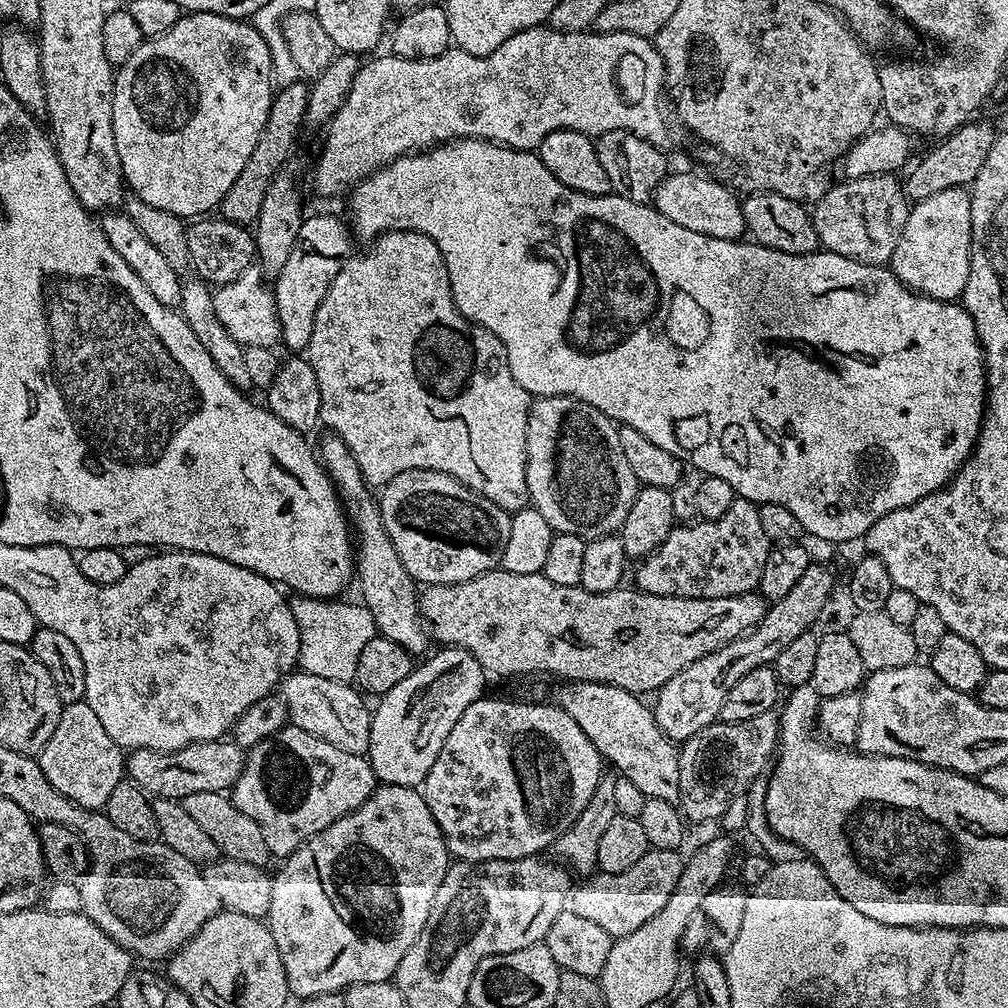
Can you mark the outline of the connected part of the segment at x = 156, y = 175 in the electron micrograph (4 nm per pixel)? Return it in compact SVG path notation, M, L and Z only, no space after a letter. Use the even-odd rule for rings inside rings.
M194 12L181 15L180 21L166 34L145 39L144 44L138 46L134 54L130 54L128 61L119 65L112 89L114 146L118 146L118 158L122 166L124 182L130 189L131 195L142 198L142 202L150 202L150 206L158 206L158 210L170 210L170 214L181 218L200 218L219 209L224 195L230 190L230 186L234 186L234 182L238 182L242 174L242 166L246 166L250 154L254 154L258 146L260 131L266 126L266 114L270 114L273 95L270 46L266 46L266 38L262 38L262 34L258 34L256 27L247 19L232 20L228 16Z

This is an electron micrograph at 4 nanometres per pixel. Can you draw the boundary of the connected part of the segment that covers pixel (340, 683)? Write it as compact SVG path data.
M296 670L284 677L278 694L286 702L289 721L295 727L306 730L306 734L314 734L314 738L322 738L350 754L362 756L367 753L370 742L372 712L369 705L364 705L365 697L351 683L344 683L343 679L318 678L318 674Z

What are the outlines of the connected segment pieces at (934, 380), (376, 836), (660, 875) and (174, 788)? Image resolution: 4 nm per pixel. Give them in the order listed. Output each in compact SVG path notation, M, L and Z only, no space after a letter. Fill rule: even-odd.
M449 140L446 144L437 144L434 148L429 148L422 152L414 152L406 156L400 156L397 160L390 161L386 167L380 168L373 172L359 184L351 189L348 200L348 216L350 221L350 232L357 241L365 240L371 242L383 232L417 232L426 234L438 246L438 250L444 259L444 265L448 271L450 280L450 290L458 310L464 315L471 324L482 326L498 338L498 342L504 344L506 350L506 359L518 386L522 386L528 391L529 397L539 398L541 396L569 396L578 398L606 414L617 425L625 428L638 430L654 446L662 446L669 454L674 454L674 458L680 460L681 465L697 468L700 474L704 476L713 476L714 478L723 478L724 481L730 482L730 486L736 491L737 497L741 500L752 500L755 504L777 504L786 506L794 518L804 528L805 533L810 537L817 536L820 540L829 540L832 544L840 544L843 540L859 541L868 531L878 518L886 518L894 510L902 506L911 506L922 498L934 494L944 485L952 481L957 470L971 456L973 448L976 447L976 439L980 437L980 423L984 420L984 409L986 407L986 377L984 374L984 350L980 347L980 339L976 333L974 322L970 314L965 310L963 303L953 302L950 300L934 300L929 296L921 296L919 292L912 291L911 288L901 283L900 279L892 273L888 266L878 264L863 264L854 262L850 258L842 258L842 254L834 254L817 250L810 254L786 254L782 250L767 248L755 242L739 240L719 240L710 238L706 234L694 234L694 230L686 230L683 226L678 226L675 222L670 222L651 203L645 202L639 204L628 199L627 196L617 196L609 194L607 196L595 196L594 194L582 194L578 190L570 190L570 186L562 186L550 170L541 162L539 155L535 151L523 152L517 148L508 148L504 144L491 144L488 140Z
M381 783L369 800L362 802L362 806L338 818L316 836L311 836L294 855L287 857L281 864L284 865L281 866L280 873L277 871L272 878L274 895L270 898L266 923L270 934L274 934L274 946L278 946L278 954L282 954L282 966L286 970L289 993L293 997L305 1000L318 994L343 993L350 986L362 982L391 981L396 975L398 962L402 962L402 954L406 954L406 950L414 946L418 934L422 934L422 926L426 926L426 918L430 918L430 906L434 906L438 886L442 886L442 878L446 878L450 857L442 830L438 822L434 822L434 814L430 814L430 806L426 806L423 791Z
M649 847L648 852L642 854L642 858L638 858L630 870L622 870L622 874L600 872L581 879L580 885L571 889L570 911L602 926L602 930L614 938L634 933L662 910L674 892L685 863L685 857L680 855L679 851Z
M228 738L194 742L173 752L134 748L126 756L126 776L149 797L182 802L190 794L227 793L238 782L245 759L245 749Z

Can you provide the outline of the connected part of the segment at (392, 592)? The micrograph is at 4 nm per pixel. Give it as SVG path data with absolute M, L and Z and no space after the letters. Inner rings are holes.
M331 434L325 437L320 448L318 444L318 455L354 529L354 580L360 583L359 599L370 610L379 635L398 642L413 658L423 657L429 651L430 632L420 614L418 585L406 566L402 566L402 558L398 558L398 550L394 550L394 542L386 534L377 501L370 485L362 478L362 470L358 470L358 462L354 462L354 454L350 454L342 438Z

